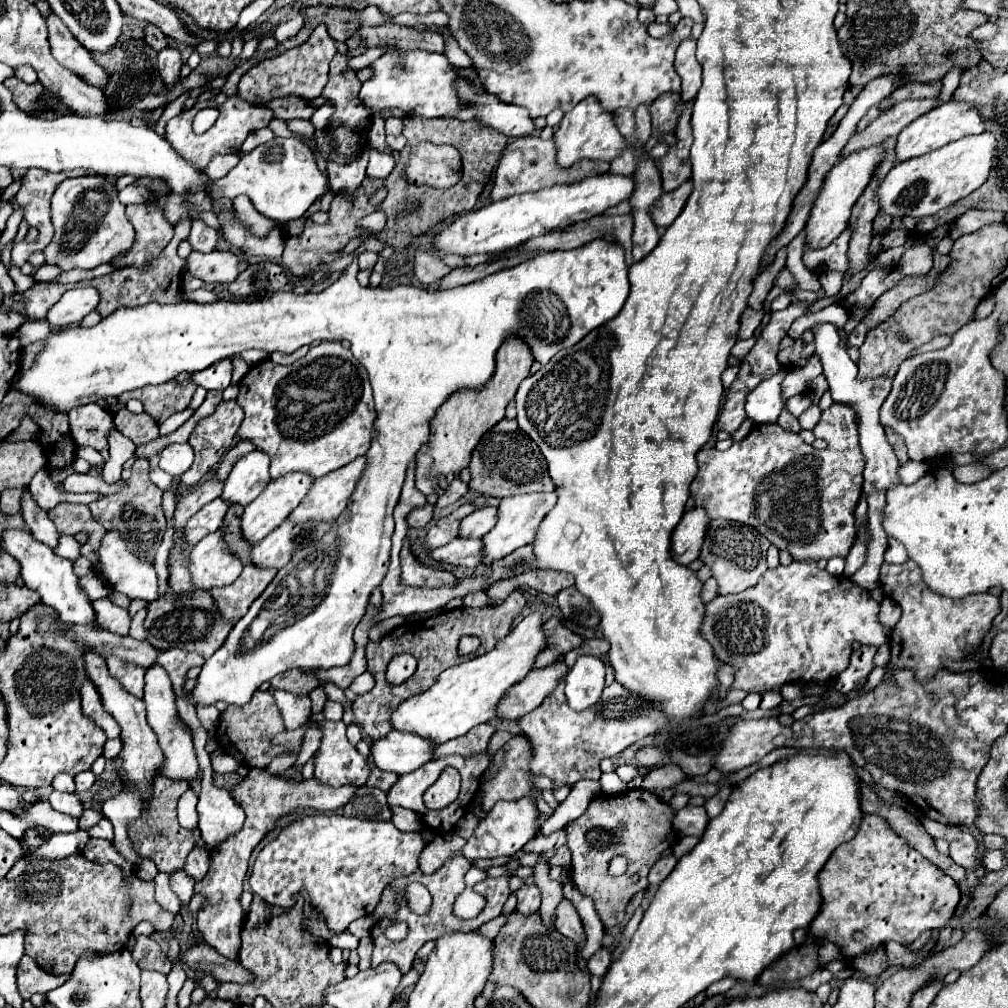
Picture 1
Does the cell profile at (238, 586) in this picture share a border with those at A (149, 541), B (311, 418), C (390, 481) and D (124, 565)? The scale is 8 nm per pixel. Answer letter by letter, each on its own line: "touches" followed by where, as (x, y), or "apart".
A: apart
B: apart
C: touches (257, 597)
D: apart

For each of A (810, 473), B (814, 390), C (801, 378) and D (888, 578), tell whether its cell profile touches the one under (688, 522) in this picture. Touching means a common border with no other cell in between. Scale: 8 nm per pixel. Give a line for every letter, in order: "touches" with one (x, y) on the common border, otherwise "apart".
A: touches (705, 510)
B: apart
C: apart
D: apart

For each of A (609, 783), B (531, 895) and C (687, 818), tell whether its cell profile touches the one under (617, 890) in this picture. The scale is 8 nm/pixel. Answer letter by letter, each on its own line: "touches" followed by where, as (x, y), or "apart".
A: touches (614, 794)
B: apart
C: touches (673, 826)

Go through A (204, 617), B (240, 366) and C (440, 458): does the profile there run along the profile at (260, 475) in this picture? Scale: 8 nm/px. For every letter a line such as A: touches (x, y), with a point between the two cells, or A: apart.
A: apart
B: apart
C: apart

